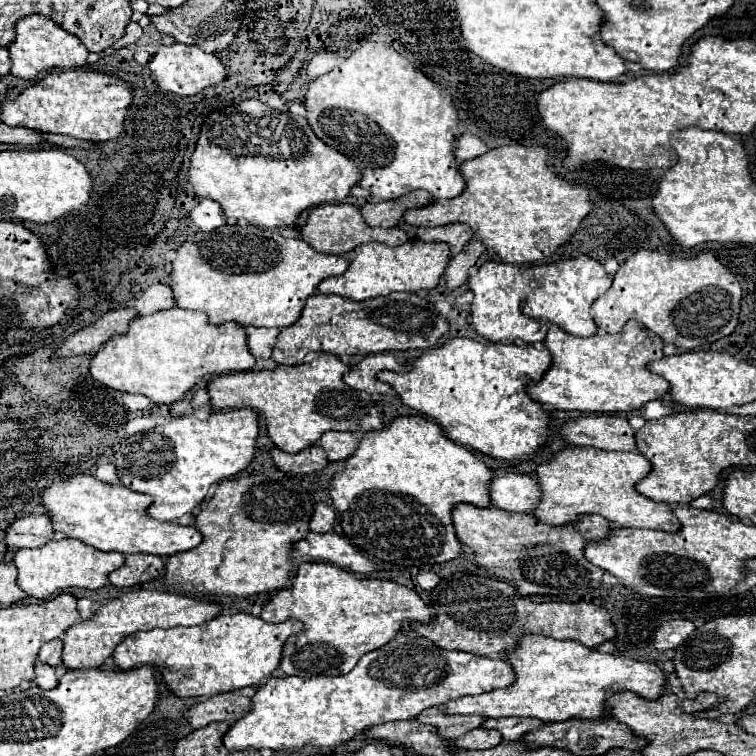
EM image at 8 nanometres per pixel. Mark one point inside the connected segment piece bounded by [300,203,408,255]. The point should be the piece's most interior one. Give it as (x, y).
(337, 229)

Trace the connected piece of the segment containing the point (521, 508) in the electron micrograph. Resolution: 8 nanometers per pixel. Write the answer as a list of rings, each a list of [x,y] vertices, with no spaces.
[[[506,473],[502,477],[494,475],[488,481],[488,495],[494,507],[514,511],[514,513],[532,513],[538,503],[540,491],[530,475]]]

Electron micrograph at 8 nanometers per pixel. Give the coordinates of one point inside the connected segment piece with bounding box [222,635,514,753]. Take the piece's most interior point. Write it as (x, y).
(409, 674)

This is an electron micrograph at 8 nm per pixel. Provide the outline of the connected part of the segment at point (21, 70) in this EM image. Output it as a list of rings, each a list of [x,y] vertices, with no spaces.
[[[26,15],[16,21],[14,27],[14,41],[6,47],[10,53],[12,69],[10,73],[22,79],[34,79],[40,71],[50,69],[50,67],[60,67],[60,69],[74,69],[74,67],[84,67],[88,51],[82,45],[82,41],[64,31],[62,25],[58,25],[52,19],[46,19],[44,15]]]

